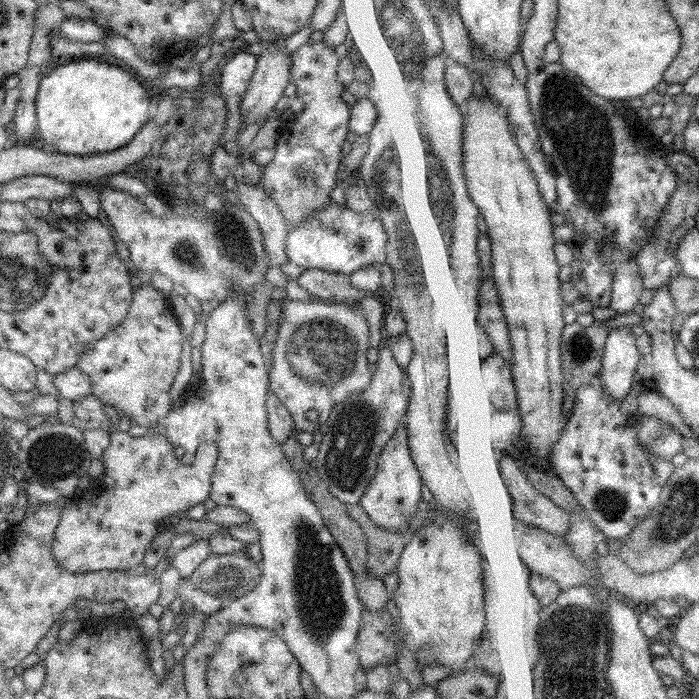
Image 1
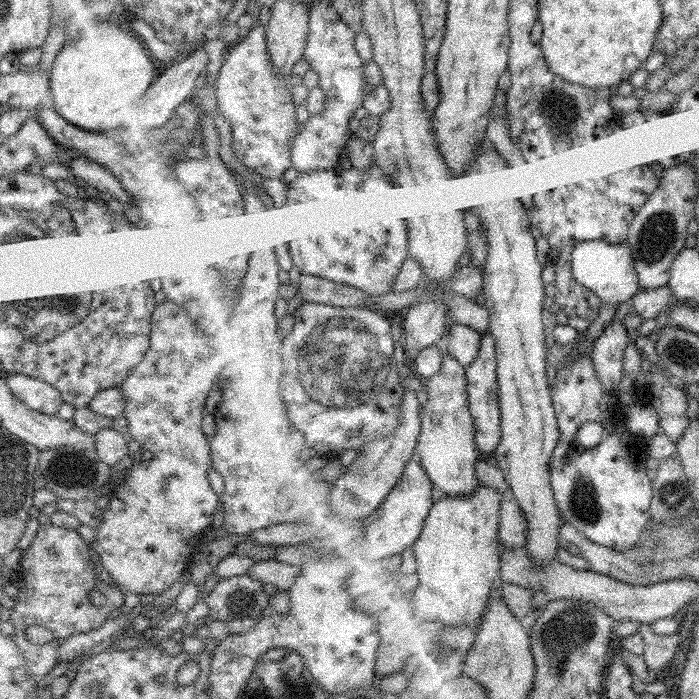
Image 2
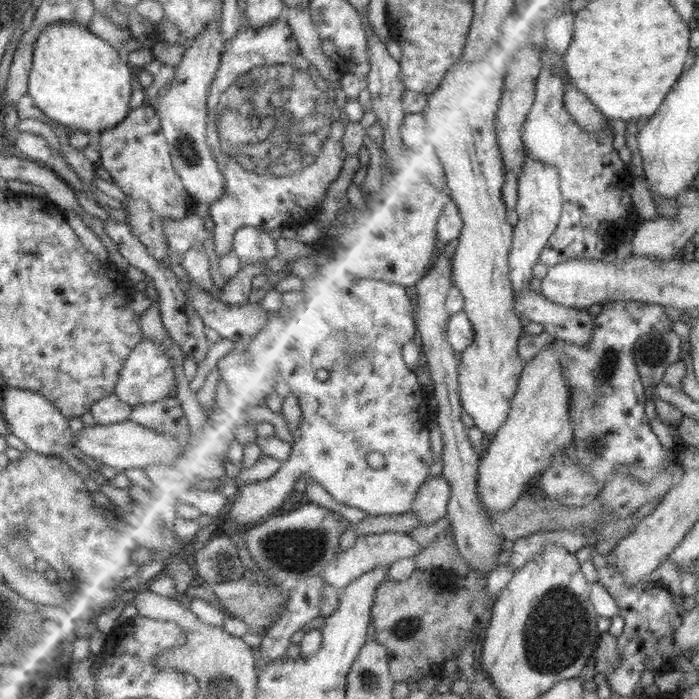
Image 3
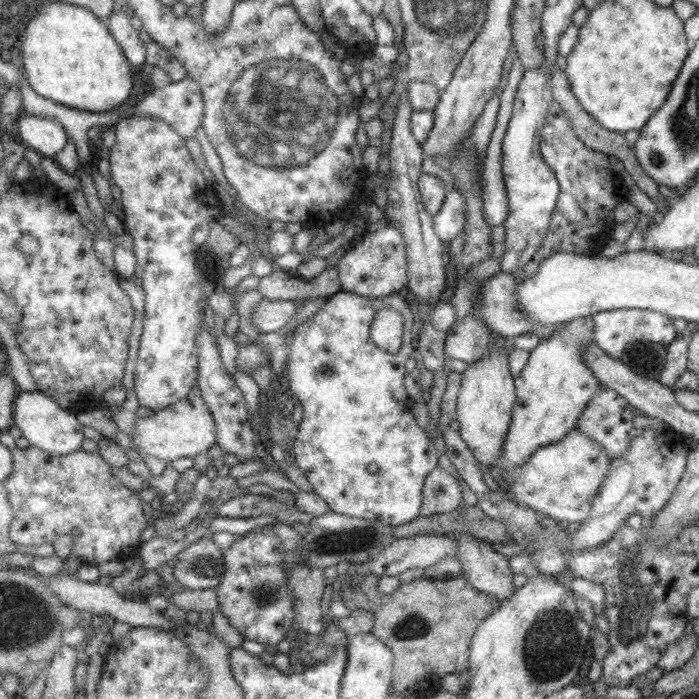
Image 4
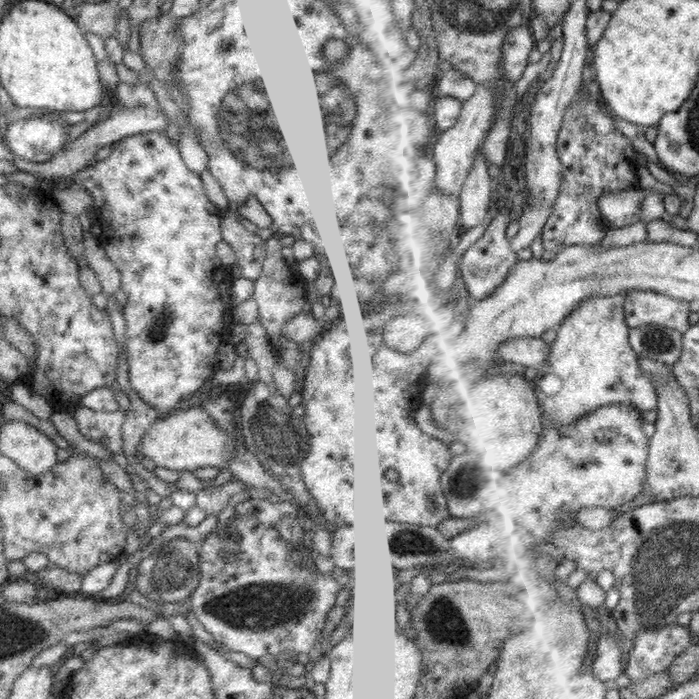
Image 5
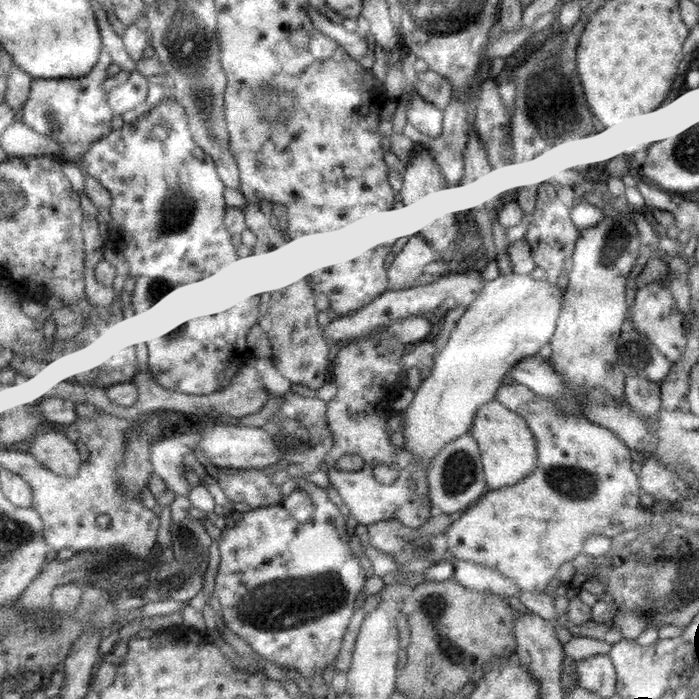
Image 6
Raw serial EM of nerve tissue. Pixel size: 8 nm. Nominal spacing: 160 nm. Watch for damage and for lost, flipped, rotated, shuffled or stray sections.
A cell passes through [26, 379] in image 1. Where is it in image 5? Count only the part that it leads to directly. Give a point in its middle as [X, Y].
[25, 445]

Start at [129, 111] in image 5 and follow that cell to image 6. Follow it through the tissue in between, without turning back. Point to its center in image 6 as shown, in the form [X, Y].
[20, 140]

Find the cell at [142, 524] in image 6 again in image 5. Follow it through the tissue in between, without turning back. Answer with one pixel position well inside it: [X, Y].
[70, 512]

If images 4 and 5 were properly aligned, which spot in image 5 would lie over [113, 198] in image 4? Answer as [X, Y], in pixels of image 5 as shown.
[96, 209]

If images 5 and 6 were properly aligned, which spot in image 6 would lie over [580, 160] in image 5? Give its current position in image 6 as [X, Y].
[565, 180]

